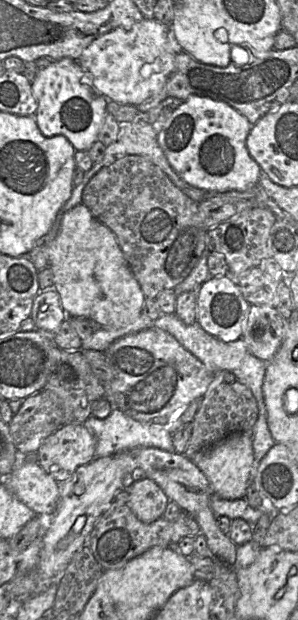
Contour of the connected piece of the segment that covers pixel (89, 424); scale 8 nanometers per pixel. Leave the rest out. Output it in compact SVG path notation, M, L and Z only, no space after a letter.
M117 408L105 419L90 416L84 426L95 437L95 458L145 447L174 452L172 434L163 425L134 420Z

